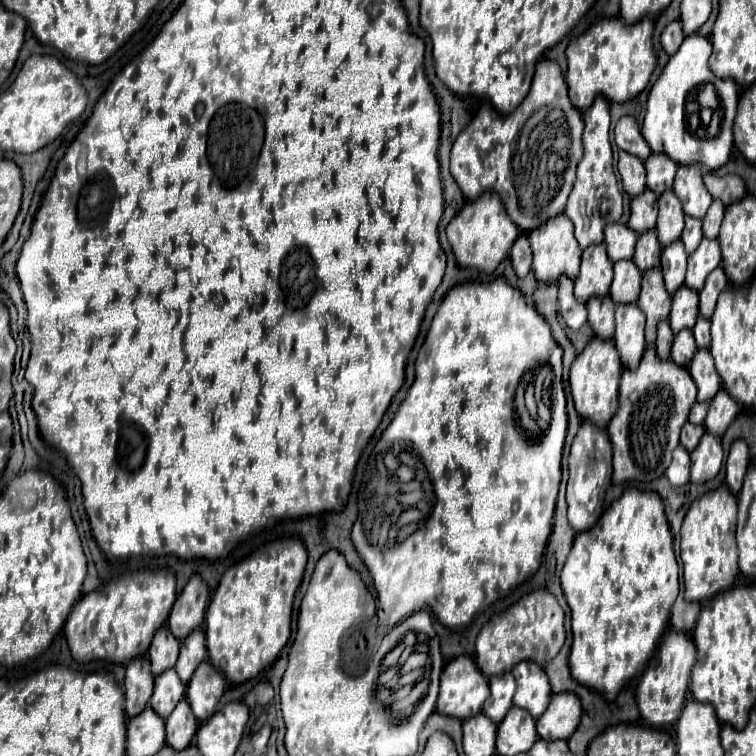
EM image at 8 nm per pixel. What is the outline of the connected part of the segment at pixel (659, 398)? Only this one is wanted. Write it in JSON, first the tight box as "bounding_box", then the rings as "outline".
{"bounding_box":[607,347,697,485],"outline":[[[649,347],[643,353],[643,359],[637,369],[623,369],[621,387],[619,387],[619,407],[607,427],[607,433],[613,443],[613,483],[615,485],[623,483],[625,479],[653,481],[665,475],[671,461],[671,453],[679,445],[679,431],[687,421],[691,405],[695,403],[695,395],[697,395],[697,387],[691,379],[689,369],[679,367],[671,359],[659,359],[653,347]]]}

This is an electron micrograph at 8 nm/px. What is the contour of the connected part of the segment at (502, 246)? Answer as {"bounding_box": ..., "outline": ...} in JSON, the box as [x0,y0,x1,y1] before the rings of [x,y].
{"bounding_box":[447,191,519,273],"outline":[[[485,191],[479,199],[467,203],[457,217],[447,225],[447,239],[455,253],[455,259],[461,267],[475,267],[485,273],[493,273],[497,265],[509,257],[509,249],[513,241],[519,237],[519,227],[511,223],[499,195],[495,191]]]}

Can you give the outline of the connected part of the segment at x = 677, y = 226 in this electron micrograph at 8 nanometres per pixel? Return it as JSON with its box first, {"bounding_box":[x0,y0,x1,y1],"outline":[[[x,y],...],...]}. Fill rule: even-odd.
{"bounding_box":[657,191,683,245],"outline":[[[673,191],[659,195],[659,217],[657,217],[657,235],[659,243],[667,245],[681,237],[683,231],[683,209]]]}

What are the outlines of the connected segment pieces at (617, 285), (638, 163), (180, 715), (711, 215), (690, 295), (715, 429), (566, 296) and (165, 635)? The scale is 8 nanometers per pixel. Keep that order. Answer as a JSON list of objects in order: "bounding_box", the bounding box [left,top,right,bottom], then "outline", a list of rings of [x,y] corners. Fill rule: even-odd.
[{"bounding_box":[611,261,641,303],"outline":[[[619,261],[615,263],[615,277],[611,283],[611,299],[615,303],[633,303],[637,301],[641,287],[641,271],[635,267],[635,263]]]},{"bounding_box":[617,151,645,197],"outline":[[[619,151],[617,169],[619,169],[621,179],[623,179],[623,189],[631,197],[645,191],[645,167],[643,167],[643,161],[639,157],[635,157],[627,151]]]},{"bounding_box":[165,699,199,749],"outline":[[[185,699],[177,703],[173,713],[165,721],[167,721],[167,745],[169,747],[185,749],[193,743],[199,721],[195,719],[195,715],[191,715],[191,707],[187,707]]]},{"bounding_box":[703,199,725,237],"outline":[[[715,199],[711,203],[707,215],[703,217],[703,233],[705,233],[705,237],[717,237],[719,225],[723,221],[723,213],[725,213],[725,205]]]},{"bounding_box":[669,285,699,333],"outline":[[[681,285],[673,295],[673,307],[669,315],[673,333],[679,333],[681,329],[691,329],[695,325],[697,315],[699,315],[699,293],[695,293],[695,289],[689,289],[687,285]]]},{"bounding_box":[705,389,739,437],"outline":[[[721,389],[711,401],[711,409],[705,419],[705,429],[709,433],[721,437],[725,433],[725,429],[731,425],[731,421],[735,419],[737,411],[739,411],[739,403],[735,399],[731,399],[731,395],[727,395],[725,389]]]},{"bounding_box":[557,275,587,331],"outline":[[[561,275],[557,279],[557,287],[559,287],[559,313],[565,319],[567,327],[577,331],[583,327],[583,323],[587,321],[587,307],[585,303],[577,301],[573,295],[573,281],[567,275]]]},{"bounding_box":[149,625,179,675],"outline":[[[163,625],[155,633],[155,639],[149,647],[149,661],[153,675],[171,669],[177,661],[177,655],[179,655],[179,641],[175,639],[175,635],[171,635],[171,631],[167,631],[167,625]]]}]

